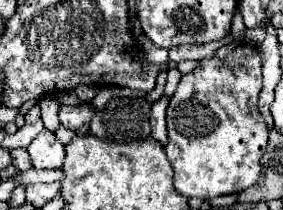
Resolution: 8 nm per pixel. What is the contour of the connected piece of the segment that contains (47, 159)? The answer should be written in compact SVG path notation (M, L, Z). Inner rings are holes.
M42 129L42 133L28 145L28 153L36 169L56 169L62 167L66 149L58 141L56 133L50 129Z

